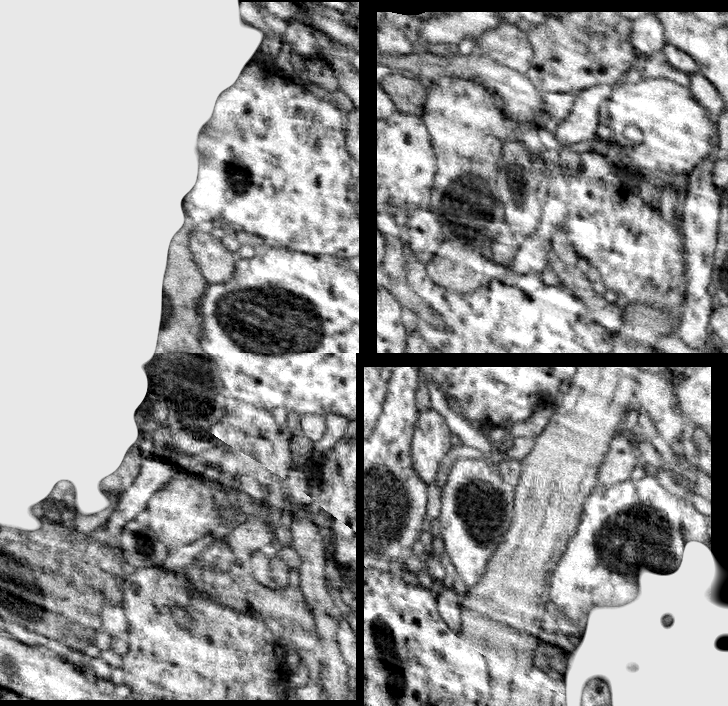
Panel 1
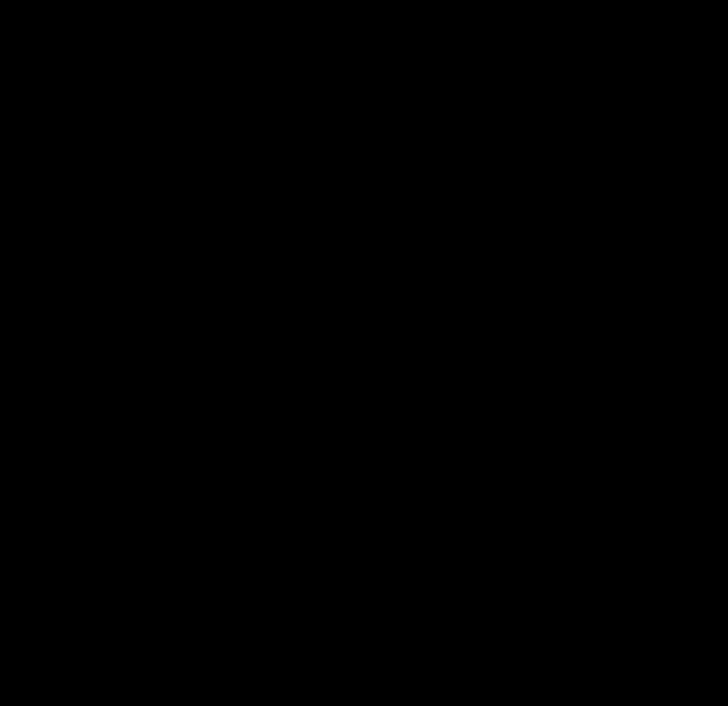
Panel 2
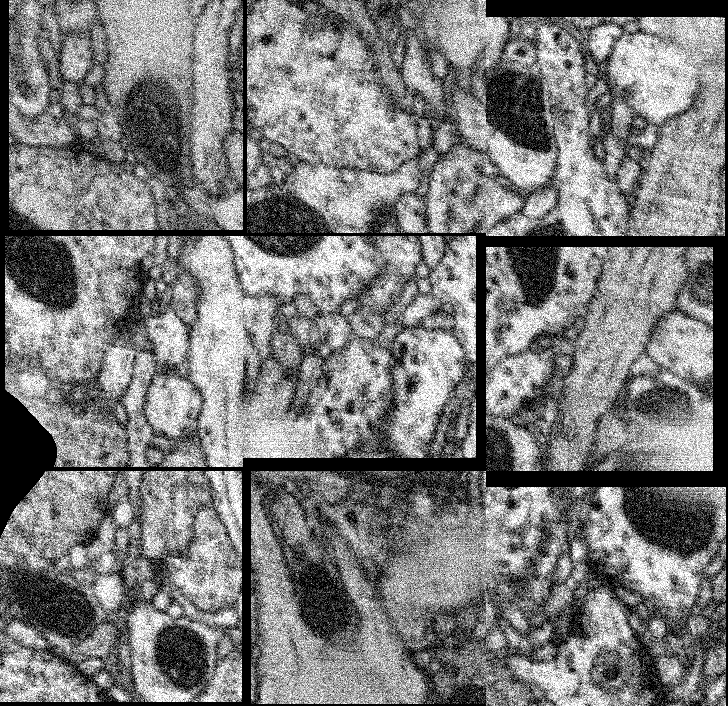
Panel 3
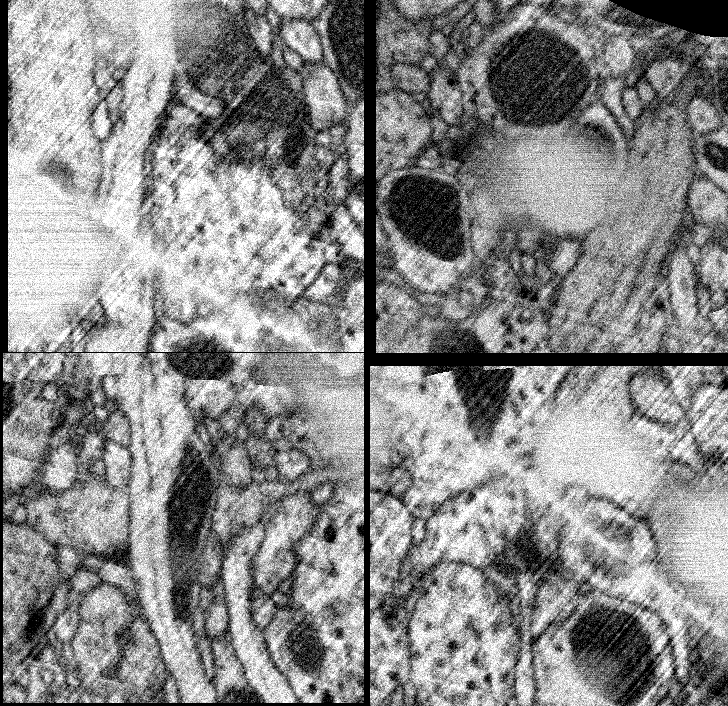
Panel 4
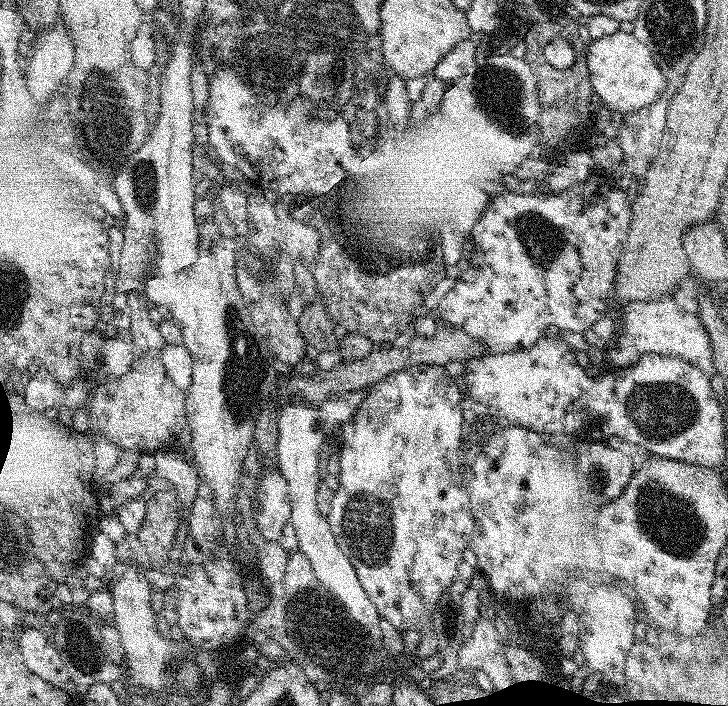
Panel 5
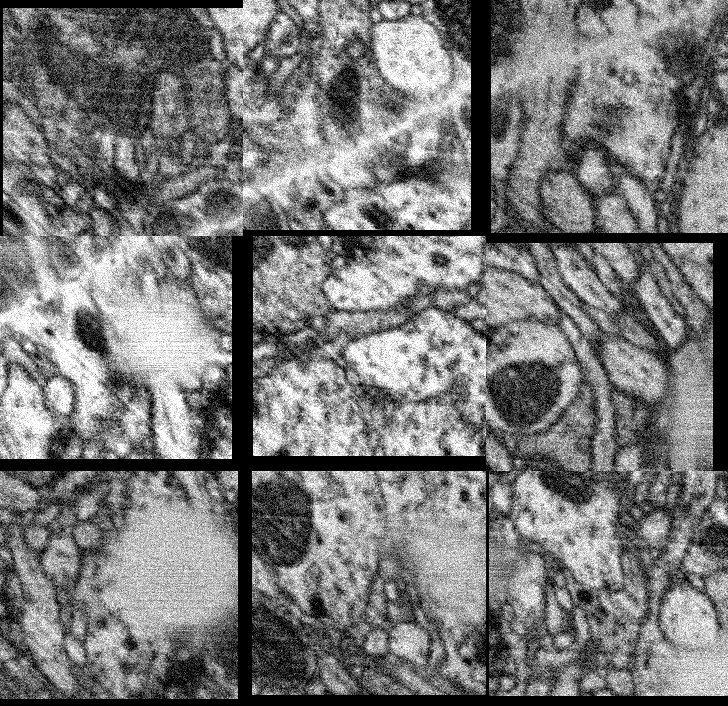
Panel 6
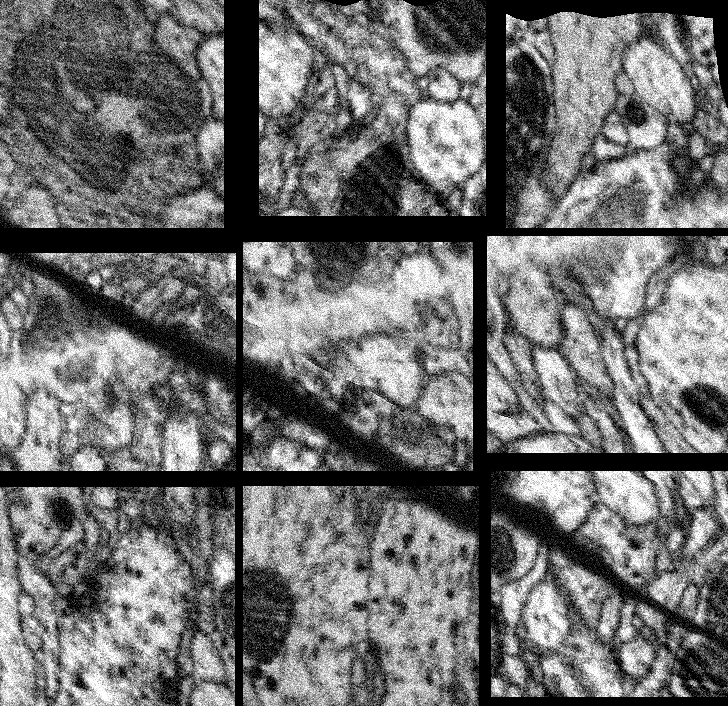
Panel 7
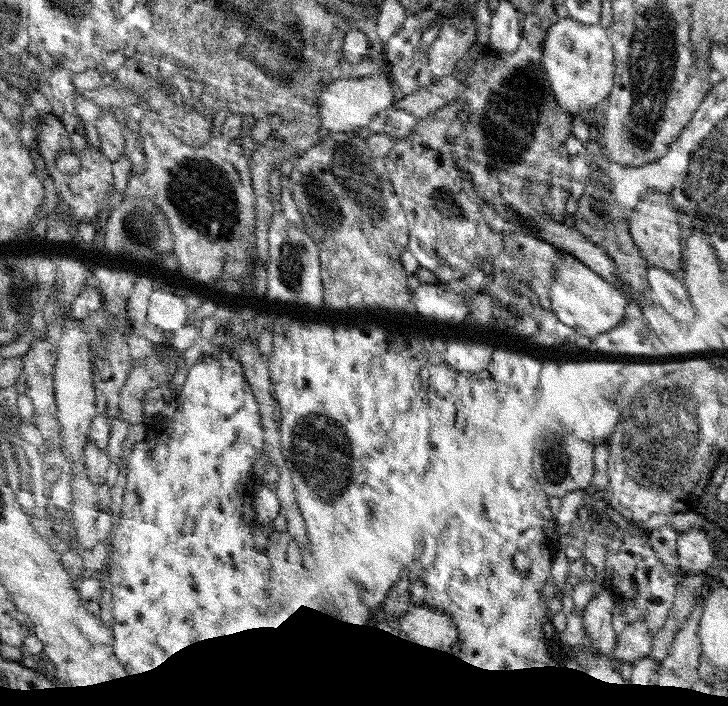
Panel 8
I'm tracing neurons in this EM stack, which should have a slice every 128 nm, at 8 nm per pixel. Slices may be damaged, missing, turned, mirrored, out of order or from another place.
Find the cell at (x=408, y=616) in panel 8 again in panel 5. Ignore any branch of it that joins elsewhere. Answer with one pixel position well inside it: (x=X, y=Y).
(x=483, y=653)

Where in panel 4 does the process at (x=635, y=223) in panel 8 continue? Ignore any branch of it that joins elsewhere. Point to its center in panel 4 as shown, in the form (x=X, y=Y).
(x=655, y=400)

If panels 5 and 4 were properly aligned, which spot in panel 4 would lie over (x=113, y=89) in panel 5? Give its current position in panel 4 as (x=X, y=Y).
(x=64, y=166)

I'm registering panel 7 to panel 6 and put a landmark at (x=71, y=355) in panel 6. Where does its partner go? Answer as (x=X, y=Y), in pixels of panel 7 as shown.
(x=95, y=425)

